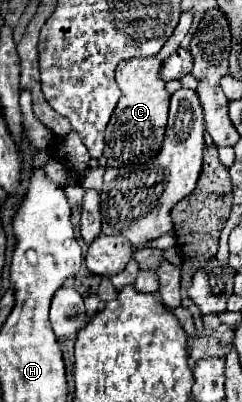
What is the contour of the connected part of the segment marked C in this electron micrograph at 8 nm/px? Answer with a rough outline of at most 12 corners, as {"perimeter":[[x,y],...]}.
{"perimeter":[[157,57],[127,59],[105,131],[107,167],[149,163],[169,97]]}

